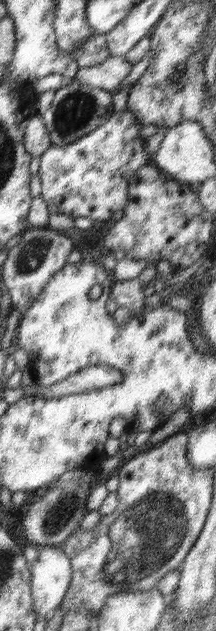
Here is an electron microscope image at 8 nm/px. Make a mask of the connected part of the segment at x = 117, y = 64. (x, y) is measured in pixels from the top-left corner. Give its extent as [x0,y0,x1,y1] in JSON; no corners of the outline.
[74,56,133,91]

